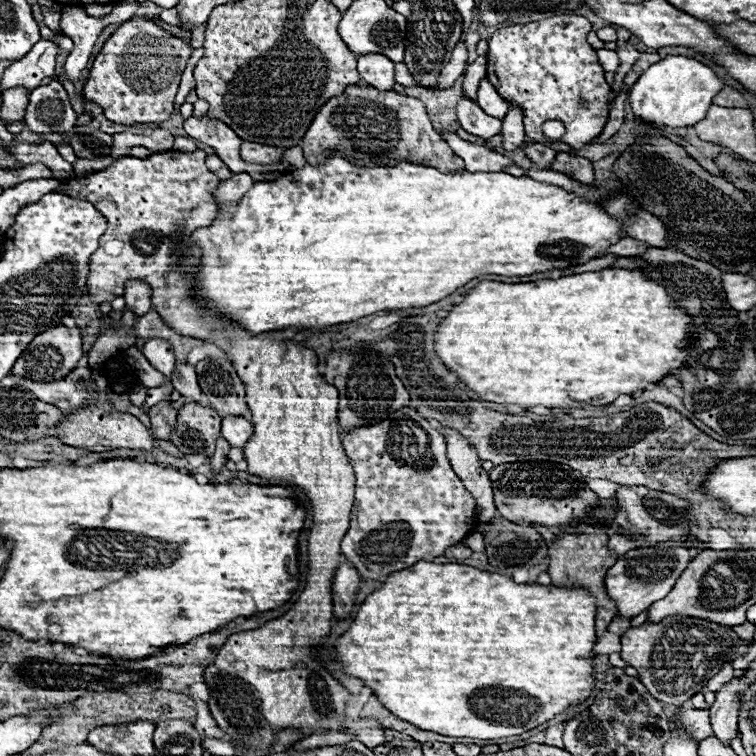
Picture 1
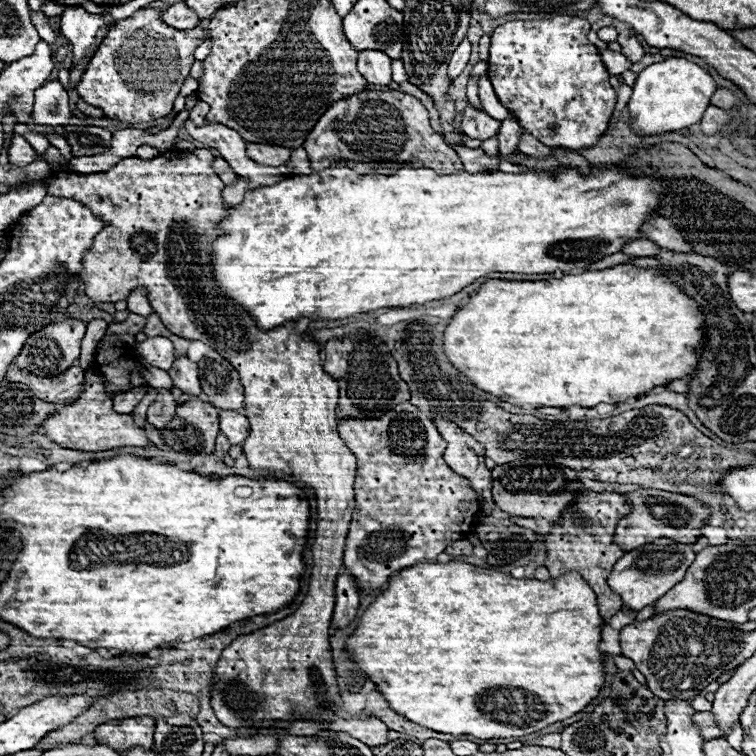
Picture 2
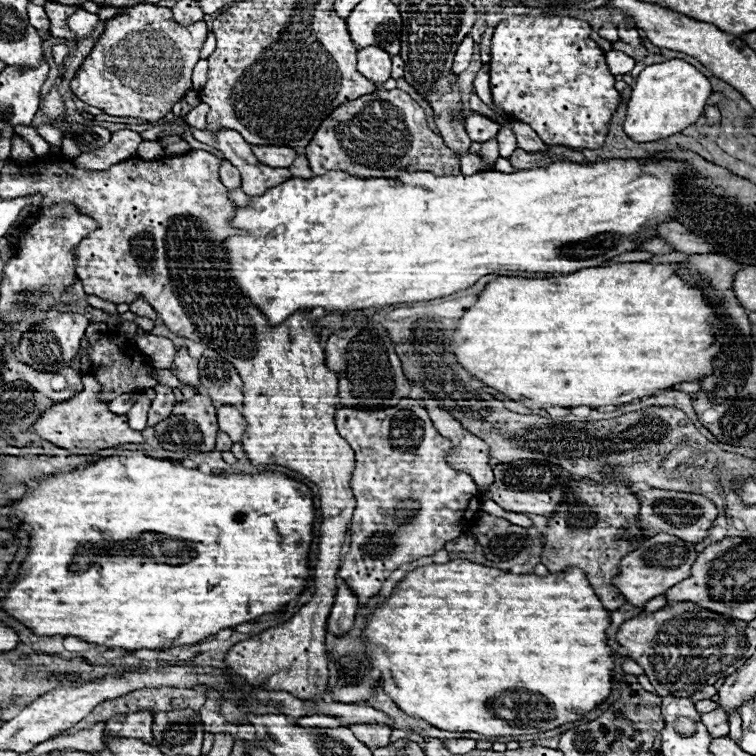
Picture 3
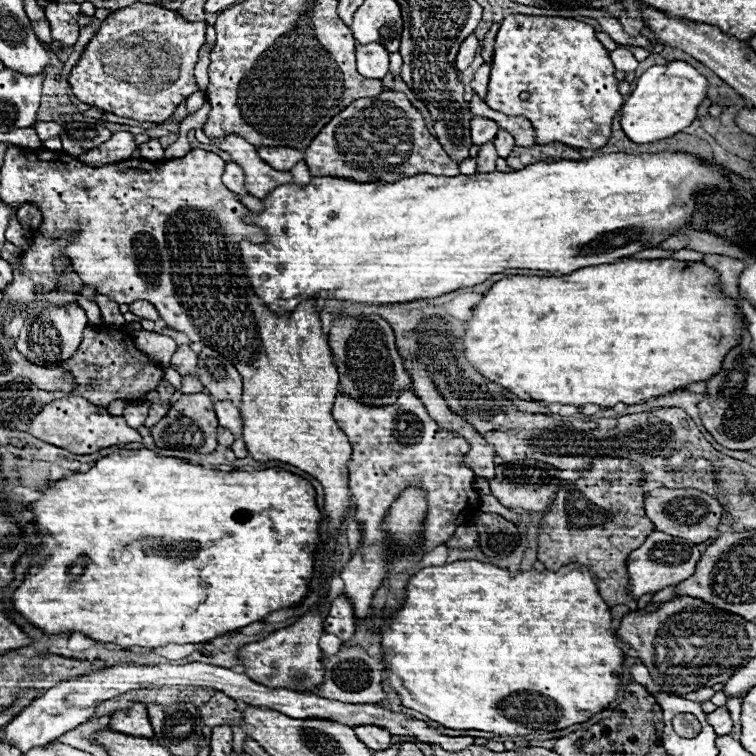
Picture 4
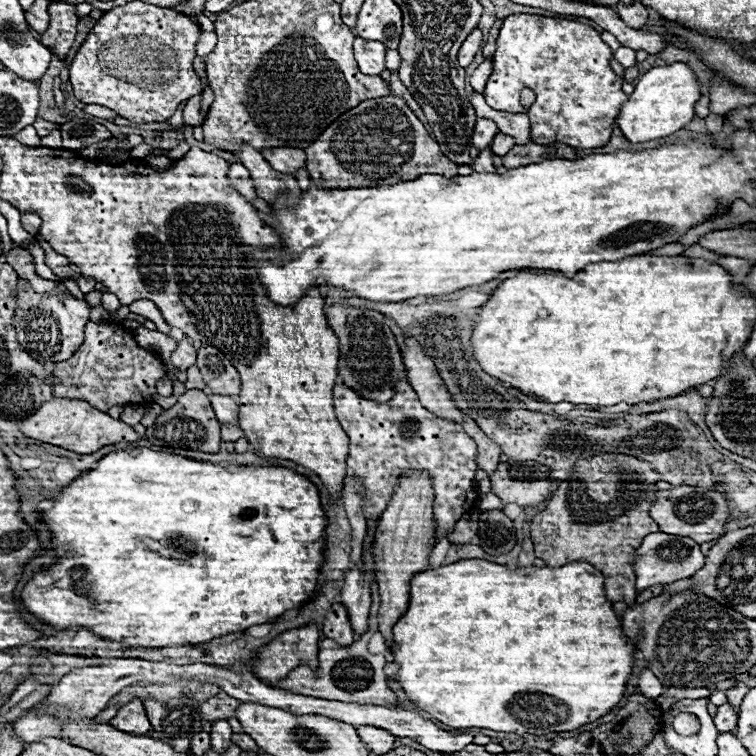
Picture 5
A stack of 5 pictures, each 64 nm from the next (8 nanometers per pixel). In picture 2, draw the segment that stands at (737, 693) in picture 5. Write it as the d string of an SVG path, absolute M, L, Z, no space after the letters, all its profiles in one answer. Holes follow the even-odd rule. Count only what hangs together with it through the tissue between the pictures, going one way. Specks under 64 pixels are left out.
M738 721L735 723L733 729L731 730L729 735L727 736L727 740L729 741L729 744L734 749L738 750L739 752L743 752L742 748L741 748L743 735L744 735L743 730L742 730L740 723Z

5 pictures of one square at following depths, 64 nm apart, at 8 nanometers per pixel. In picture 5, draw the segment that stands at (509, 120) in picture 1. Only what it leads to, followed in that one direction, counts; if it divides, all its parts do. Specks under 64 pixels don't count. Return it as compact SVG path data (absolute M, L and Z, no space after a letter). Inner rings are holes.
M496 134L494 140L492 140L492 152L494 152L496 156L504 156L514 144L516 144L514 138L510 138L510 136L506 136L506 134Z

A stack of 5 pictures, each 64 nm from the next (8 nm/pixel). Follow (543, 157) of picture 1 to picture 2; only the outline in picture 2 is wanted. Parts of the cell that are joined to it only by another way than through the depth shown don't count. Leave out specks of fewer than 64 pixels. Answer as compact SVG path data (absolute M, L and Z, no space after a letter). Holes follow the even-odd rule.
M522 128L520 134L520 144L518 144L520 152L526 152L528 156L550 156L550 148L544 146L538 138L534 138L528 130Z

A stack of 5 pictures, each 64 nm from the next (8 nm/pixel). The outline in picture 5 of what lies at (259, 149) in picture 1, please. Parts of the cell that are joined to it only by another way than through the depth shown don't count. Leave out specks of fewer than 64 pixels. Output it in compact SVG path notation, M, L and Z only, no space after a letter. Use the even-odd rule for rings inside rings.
M289 146L266 148L262 156L270 162L270 166L282 174L296 174L298 170L306 168L306 154L302 148Z

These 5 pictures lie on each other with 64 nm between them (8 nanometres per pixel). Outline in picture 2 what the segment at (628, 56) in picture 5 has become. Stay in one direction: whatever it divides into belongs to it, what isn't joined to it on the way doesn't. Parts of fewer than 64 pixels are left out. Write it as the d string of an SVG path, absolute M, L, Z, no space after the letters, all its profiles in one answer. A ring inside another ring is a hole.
M604 50L604 52L602 52L602 60L604 60L604 64L606 64L606 70L608 70L612 76L618 76L618 74L630 70L630 66L632 66L632 62L630 62L624 54L612 52L612 50Z

